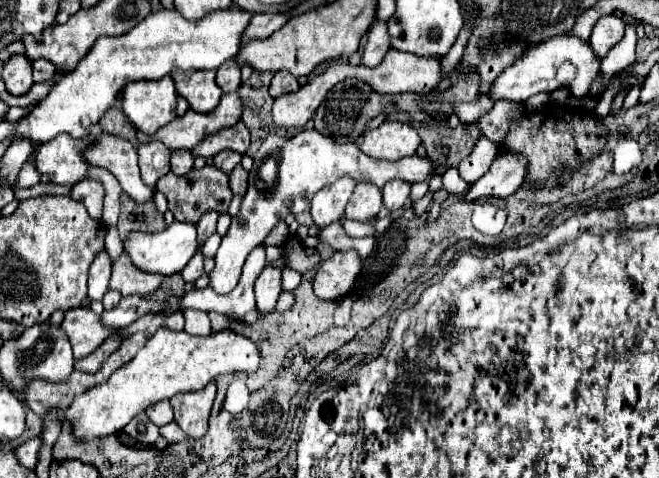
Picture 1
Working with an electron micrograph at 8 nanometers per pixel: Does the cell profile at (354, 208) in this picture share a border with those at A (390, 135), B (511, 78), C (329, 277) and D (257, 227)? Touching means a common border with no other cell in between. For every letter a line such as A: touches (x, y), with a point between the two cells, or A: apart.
A: apart
B: apart
C: apart
D: touches (371, 183)

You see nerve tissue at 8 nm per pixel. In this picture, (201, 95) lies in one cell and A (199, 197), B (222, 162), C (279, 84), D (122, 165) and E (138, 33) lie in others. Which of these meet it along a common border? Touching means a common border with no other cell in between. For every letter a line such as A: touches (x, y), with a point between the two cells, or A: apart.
A: apart
B: apart
C: apart
D: apart
E: touches (191, 70)

